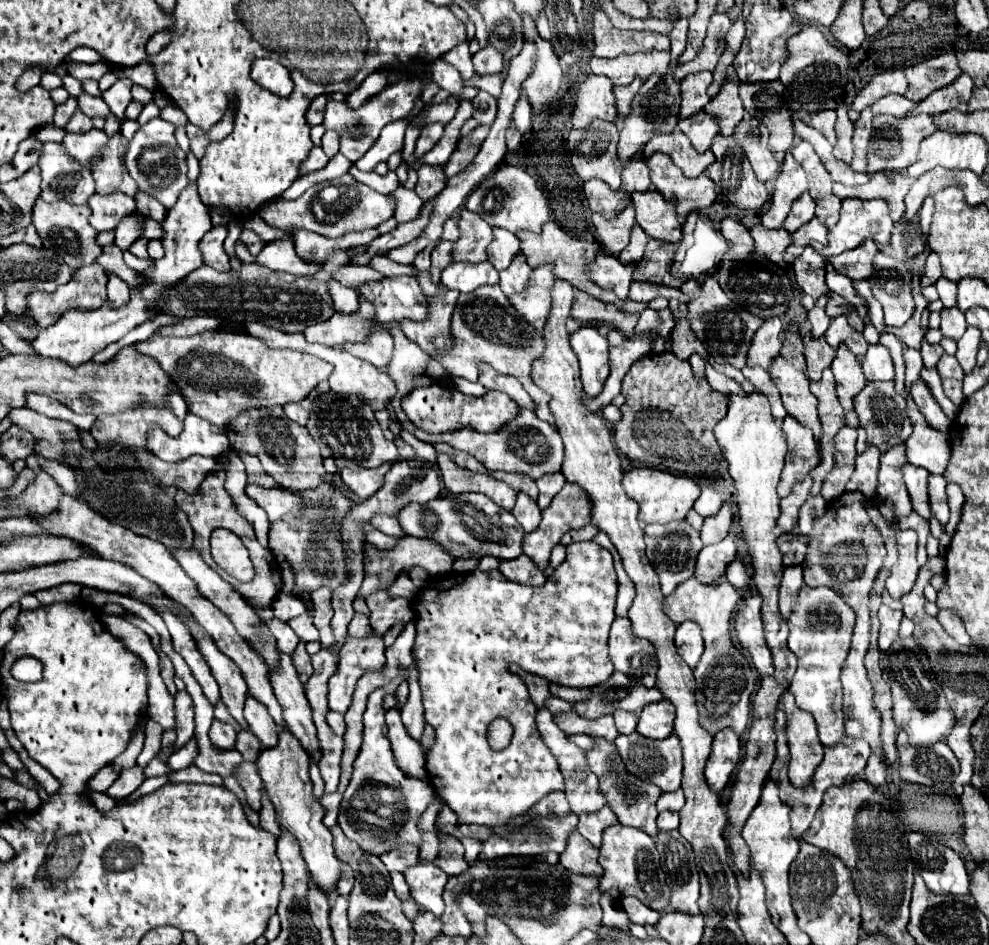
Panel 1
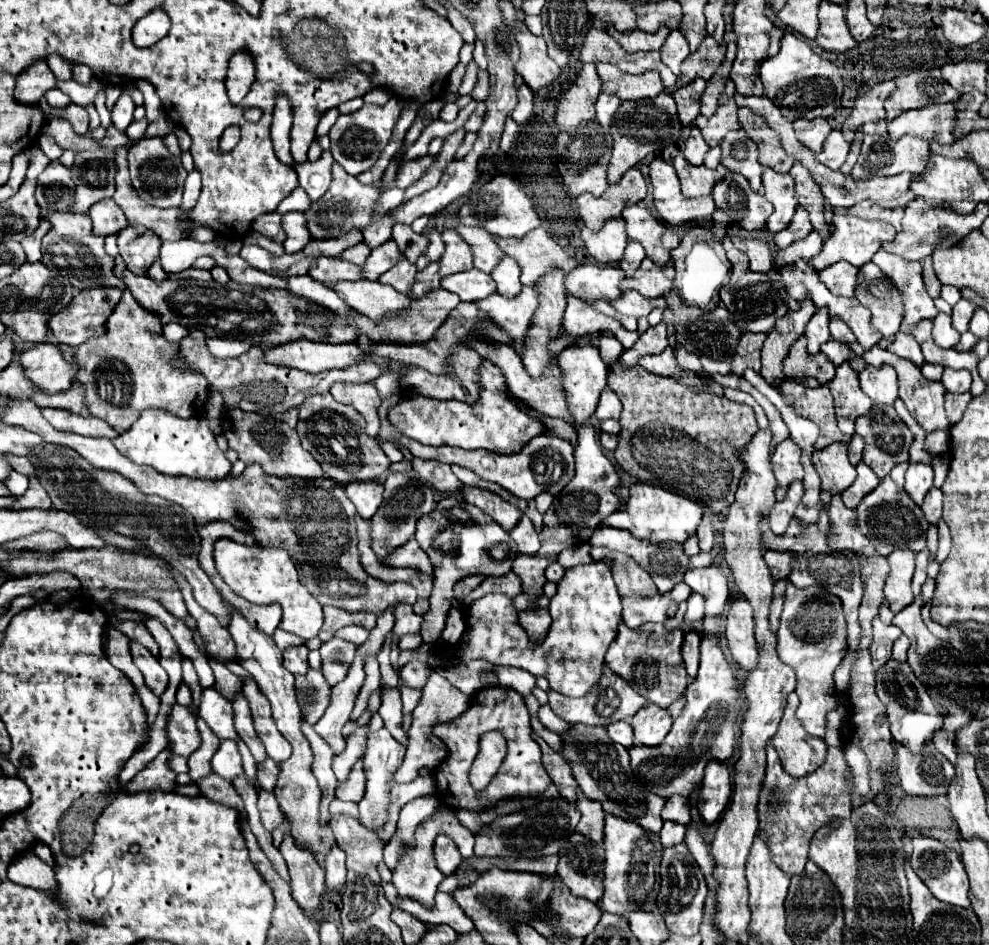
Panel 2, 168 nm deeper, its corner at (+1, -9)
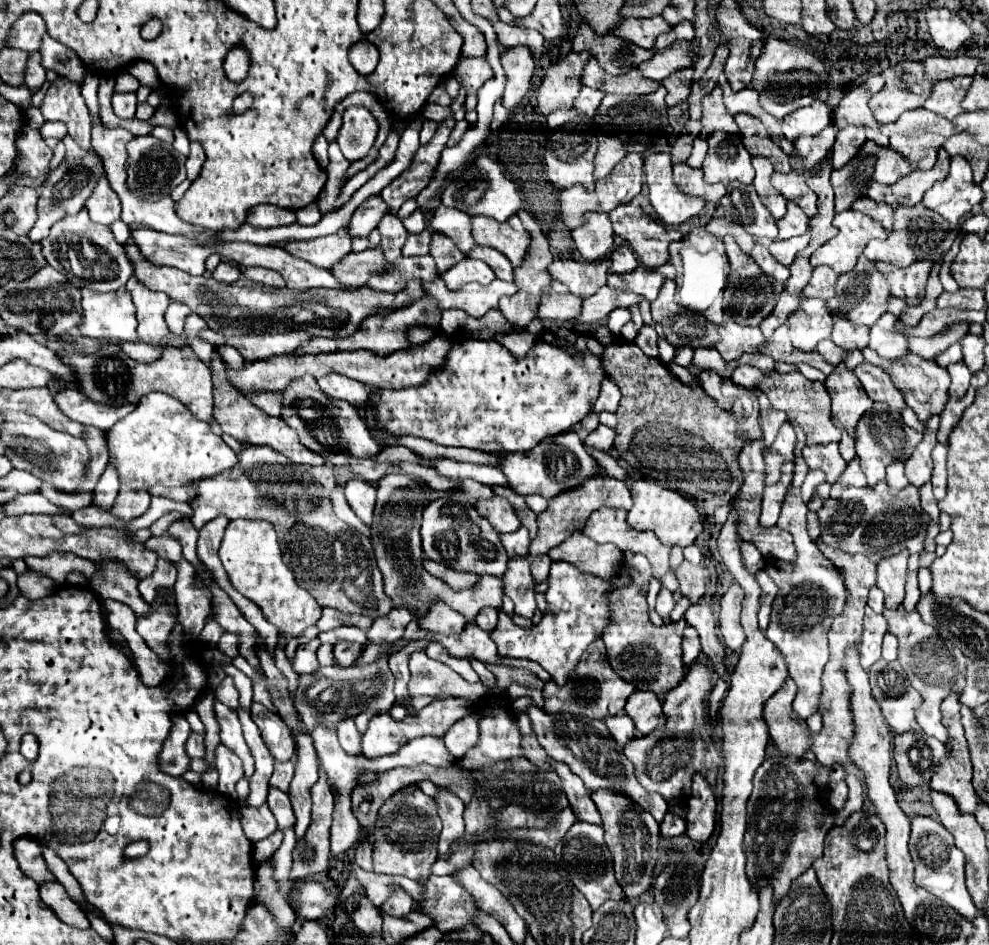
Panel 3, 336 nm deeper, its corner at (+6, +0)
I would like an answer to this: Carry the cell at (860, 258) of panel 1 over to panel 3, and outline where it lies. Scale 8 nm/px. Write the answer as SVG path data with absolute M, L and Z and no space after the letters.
M816 267L812 273L812 279L808 281L808 285L804 287L804 295L806 297L818 297L818 299L830 299L834 297L834 285L836 285L838 275L832 269Z

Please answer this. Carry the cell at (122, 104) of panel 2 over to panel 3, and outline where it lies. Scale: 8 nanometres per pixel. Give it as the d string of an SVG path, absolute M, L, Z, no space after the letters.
M116 93L112 99L112 105L114 105L114 113L120 119L134 119L136 105L138 105L136 93Z

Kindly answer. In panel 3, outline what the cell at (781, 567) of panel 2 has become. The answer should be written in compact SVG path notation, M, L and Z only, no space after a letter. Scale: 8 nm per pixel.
M742 541L740 543L740 553L742 553L742 559L744 559L744 567L750 569L752 575L756 575L758 571L764 569L764 557L760 555L760 551L754 545Z

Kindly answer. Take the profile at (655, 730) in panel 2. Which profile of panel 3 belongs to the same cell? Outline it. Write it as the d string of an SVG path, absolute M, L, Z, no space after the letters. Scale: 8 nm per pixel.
M634 691L630 701L626 701L624 711L634 721L640 735L652 733L666 721L662 715L662 701L652 691Z

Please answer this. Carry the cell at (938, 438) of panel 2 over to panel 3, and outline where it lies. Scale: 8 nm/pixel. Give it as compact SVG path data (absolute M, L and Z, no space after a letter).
M938 415L930 417L930 421L926 421L924 439L918 443L912 457L906 461L906 477L916 487L922 487L932 477L932 457L930 457L930 453L932 453L932 449L936 445L938 423L940 423Z

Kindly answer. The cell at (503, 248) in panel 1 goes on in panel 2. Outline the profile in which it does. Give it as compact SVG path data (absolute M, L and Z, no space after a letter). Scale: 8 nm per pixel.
M457 226L459 234L463 234L463 240L467 240L473 248L473 260L475 260L475 268L491 274L495 270L495 266L503 260L505 252L499 248L499 244L495 242L493 234L489 234L483 228L471 228L471 226Z

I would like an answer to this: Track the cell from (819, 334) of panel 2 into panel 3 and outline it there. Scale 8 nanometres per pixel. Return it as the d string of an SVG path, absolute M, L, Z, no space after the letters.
M804 299L788 317L790 341L800 351L814 351L822 339L832 333L832 313L824 301Z

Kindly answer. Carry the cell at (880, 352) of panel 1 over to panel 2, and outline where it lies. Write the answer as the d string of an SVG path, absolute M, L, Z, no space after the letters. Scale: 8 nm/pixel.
M865 366L859 372L863 392L877 404L893 404L897 398L897 374L891 366Z

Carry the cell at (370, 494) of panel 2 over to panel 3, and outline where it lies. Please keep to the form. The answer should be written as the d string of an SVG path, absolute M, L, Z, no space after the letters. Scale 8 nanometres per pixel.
M352 479L344 485L344 493L352 511L362 519L362 523L370 525L374 503L376 503L376 485Z

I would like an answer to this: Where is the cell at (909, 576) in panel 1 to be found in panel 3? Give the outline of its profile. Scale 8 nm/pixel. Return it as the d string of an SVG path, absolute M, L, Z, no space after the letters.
M908 551L886 557L878 563L876 585L884 591L884 607L886 609L896 609L904 601L906 563L908 563Z

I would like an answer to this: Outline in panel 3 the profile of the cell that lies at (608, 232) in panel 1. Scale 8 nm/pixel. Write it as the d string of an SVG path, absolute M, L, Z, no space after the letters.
M586 213L584 225L574 229L570 235L586 261L604 257L614 245L614 231L606 213Z

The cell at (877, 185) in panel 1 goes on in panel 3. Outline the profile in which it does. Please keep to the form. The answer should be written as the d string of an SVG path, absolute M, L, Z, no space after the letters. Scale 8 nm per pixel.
M868 197L864 199L858 199L852 209L856 211L862 211L866 213L868 217L874 217L878 223L882 223L884 229L890 229L892 227L892 213L894 213L894 207L892 205L886 205L886 203L876 203L876 201L870 201Z

